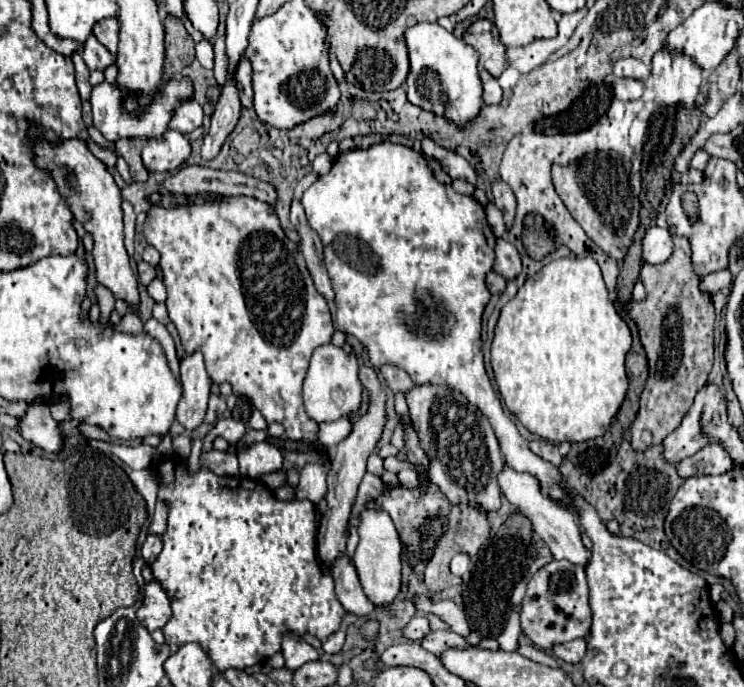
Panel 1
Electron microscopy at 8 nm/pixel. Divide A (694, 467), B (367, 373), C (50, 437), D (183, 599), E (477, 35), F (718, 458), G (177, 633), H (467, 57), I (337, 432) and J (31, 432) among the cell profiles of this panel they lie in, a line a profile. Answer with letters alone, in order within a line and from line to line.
A F
B
C J
D G
E
H
I

